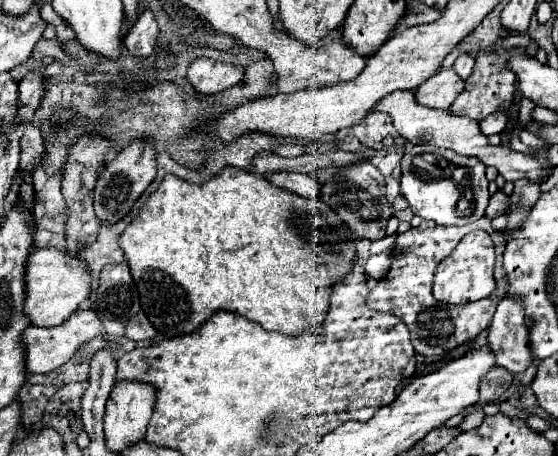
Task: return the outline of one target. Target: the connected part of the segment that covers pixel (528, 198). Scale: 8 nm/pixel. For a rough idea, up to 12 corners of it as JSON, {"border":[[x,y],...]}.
{"border":[[526,178],[514,184],[506,214],[510,226],[524,220],[540,198],[540,184]]}

